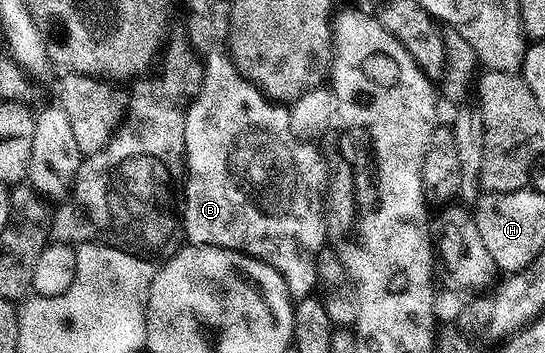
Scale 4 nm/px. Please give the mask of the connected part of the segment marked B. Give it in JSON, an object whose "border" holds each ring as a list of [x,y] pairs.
{"border":[[[212,49],[205,54],[202,67],[202,82],[200,91],[190,102],[190,109],[186,113],[184,123],[184,147],[186,160],[184,162],[184,188],[180,193],[180,216],[185,240],[191,245],[215,245],[221,249],[231,249],[237,253],[246,253],[249,257],[260,259],[271,265],[284,279],[291,298],[311,296],[318,288],[316,275],[316,255],[324,248],[328,241],[326,231],[327,214],[322,214],[322,197],[328,193],[328,169],[326,161],[318,154],[318,145],[309,141],[302,141],[292,131],[290,126],[290,110],[285,104],[271,101],[261,89],[257,89],[235,66],[229,52],[222,49]]]}

